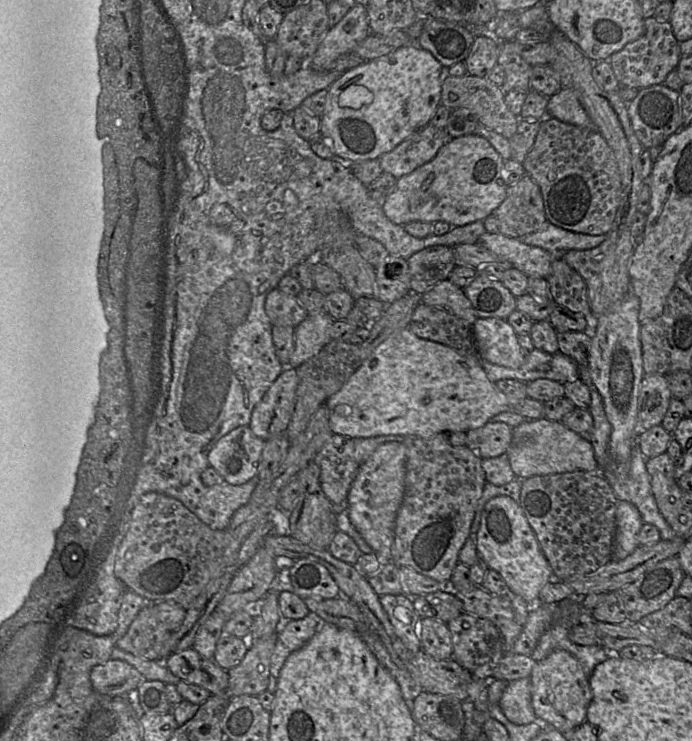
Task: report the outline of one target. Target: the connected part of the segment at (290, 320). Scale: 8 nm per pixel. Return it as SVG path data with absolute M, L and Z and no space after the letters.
M273 289L266 297L265 311L273 326L296 327L307 316L307 311L298 301L297 296Z

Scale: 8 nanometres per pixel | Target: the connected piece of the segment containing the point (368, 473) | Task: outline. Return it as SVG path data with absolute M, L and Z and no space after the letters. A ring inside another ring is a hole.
M387 442L378 446L360 465L347 497L352 525L374 550L381 566L392 562L392 545L398 511L405 491L407 449L403 443Z

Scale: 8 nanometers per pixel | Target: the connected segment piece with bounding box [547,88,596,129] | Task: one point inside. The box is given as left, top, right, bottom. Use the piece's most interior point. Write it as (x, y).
(564, 105)

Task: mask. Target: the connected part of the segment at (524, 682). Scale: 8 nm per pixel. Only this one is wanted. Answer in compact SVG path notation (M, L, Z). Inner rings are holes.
M530 678L508 682L499 701L506 718L516 725L525 725L538 720L532 706Z

